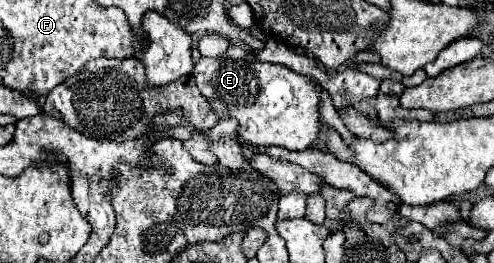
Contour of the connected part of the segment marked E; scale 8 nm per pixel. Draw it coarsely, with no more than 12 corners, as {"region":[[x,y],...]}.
{"region":[[238,45],[192,77],[246,143],[304,151],[322,87]]}

